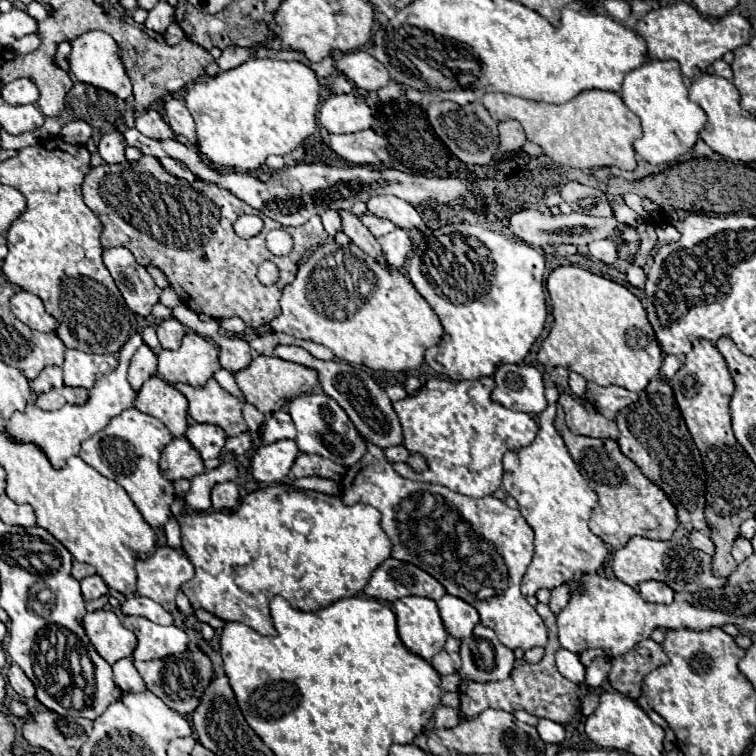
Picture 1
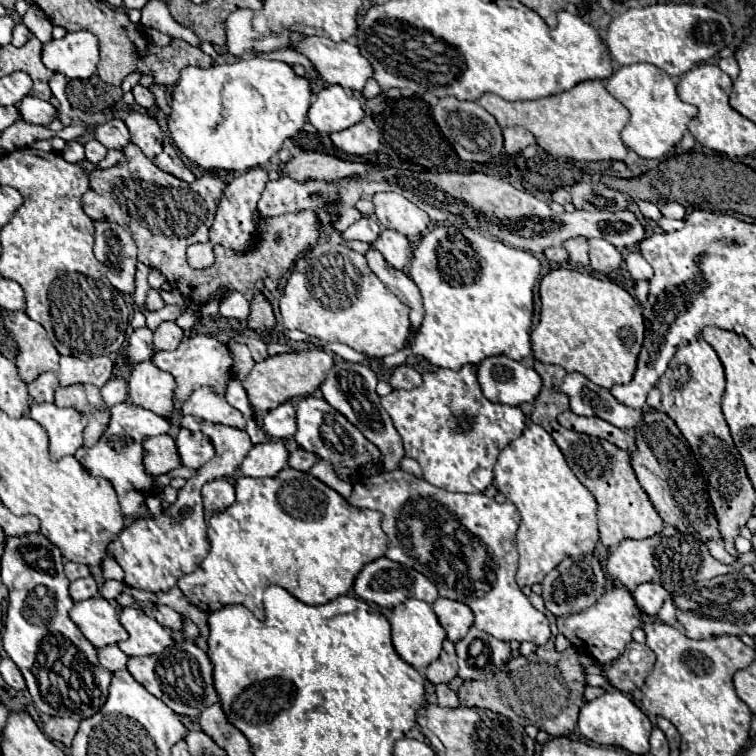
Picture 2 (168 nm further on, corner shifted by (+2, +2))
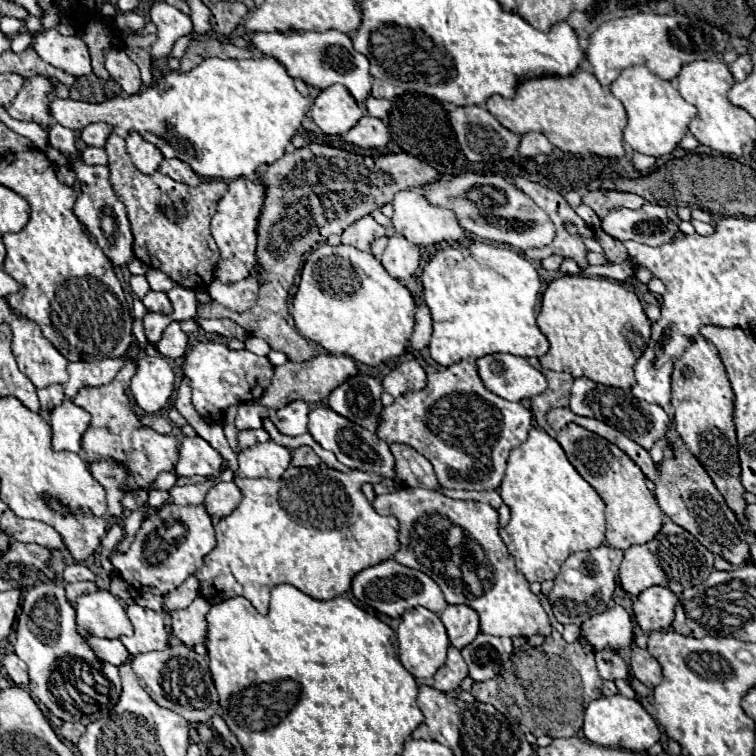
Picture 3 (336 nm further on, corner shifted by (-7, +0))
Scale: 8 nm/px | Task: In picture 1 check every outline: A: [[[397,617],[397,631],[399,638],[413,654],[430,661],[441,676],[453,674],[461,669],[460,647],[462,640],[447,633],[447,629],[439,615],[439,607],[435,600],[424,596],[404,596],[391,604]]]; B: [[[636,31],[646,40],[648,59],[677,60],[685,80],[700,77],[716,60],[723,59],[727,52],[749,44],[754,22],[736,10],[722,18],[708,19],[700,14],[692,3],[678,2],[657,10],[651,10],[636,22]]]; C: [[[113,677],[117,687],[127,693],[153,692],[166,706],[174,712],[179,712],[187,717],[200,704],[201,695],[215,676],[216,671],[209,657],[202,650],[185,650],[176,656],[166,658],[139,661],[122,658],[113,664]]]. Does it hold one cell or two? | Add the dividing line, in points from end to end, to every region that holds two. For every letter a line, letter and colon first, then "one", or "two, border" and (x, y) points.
A: two, border (449, 634), (440, 650), (430, 661)
B: one
C: two, border (133, 660), (134, 668), (148, 690)

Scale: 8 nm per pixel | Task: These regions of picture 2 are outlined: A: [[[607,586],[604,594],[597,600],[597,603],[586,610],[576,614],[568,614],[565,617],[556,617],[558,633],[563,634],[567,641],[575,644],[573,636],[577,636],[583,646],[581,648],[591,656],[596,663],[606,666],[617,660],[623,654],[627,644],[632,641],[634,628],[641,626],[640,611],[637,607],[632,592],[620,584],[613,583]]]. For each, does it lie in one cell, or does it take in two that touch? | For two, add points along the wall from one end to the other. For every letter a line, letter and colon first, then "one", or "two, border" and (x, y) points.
A: one

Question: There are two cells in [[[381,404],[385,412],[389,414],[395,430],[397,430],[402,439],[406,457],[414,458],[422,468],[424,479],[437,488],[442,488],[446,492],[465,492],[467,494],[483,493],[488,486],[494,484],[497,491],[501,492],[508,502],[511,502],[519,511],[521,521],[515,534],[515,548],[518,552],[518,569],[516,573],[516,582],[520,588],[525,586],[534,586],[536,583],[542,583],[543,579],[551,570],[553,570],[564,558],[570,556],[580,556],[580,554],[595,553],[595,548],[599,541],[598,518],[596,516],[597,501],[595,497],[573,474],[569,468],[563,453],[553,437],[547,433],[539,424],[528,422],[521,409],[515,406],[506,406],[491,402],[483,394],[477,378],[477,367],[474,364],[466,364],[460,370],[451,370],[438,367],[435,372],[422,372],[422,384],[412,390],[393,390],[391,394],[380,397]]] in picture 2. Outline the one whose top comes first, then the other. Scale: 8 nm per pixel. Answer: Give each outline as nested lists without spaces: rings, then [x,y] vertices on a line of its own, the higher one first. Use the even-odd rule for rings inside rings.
[[[466,364],[460,370],[438,367],[435,372],[423,371],[420,386],[412,390],[393,390],[380,397],[380,401],[402,439],[406,457],[419,463],[429,484],[446,492],[483,493],[494,483],[494,467],[501,450],[519,438],[528,423],[518,407],[491,402],[482,394],[474,364]]]
[[[532,421],[528,422],[519,438],[509,442],[501,450],[494,467],[493,484],[521,515],[521,521],[515,534],[515,548],[518,552],[516,582],[520,588],[542,583],[545,576],[564,558],[595,553],[595,548],[600,542],[596,516],[597,501],[573,474],[561,449],[542,426],[534,424]]]

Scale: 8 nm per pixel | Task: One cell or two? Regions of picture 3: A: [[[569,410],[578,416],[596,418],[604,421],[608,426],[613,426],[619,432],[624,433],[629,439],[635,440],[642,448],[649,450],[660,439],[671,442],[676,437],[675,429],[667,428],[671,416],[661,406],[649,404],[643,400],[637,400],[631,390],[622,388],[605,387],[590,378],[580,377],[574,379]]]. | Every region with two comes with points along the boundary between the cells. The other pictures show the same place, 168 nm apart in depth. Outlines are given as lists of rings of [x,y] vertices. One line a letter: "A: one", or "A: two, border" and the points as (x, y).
A: one

